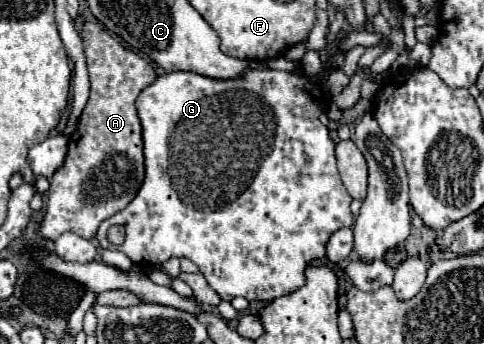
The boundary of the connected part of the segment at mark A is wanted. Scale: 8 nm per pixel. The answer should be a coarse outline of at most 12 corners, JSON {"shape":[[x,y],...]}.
{"shape":[[98,23],[40,235],[94,239],[144,181],[154,67]]}

